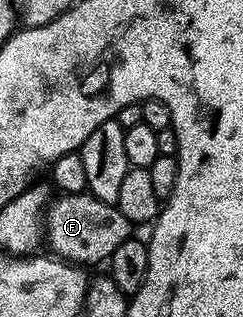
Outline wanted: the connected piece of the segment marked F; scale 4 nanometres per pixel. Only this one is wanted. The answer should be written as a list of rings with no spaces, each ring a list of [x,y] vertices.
[[[64,193],[48,204],[45,214],[45,245],[54,256],[80,267],[106,262],[132,236],[133,226],[115,206],[90,193]]]

